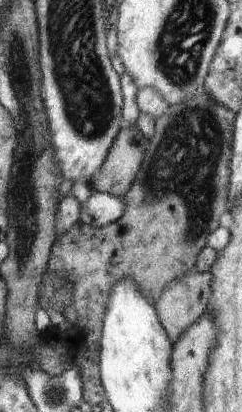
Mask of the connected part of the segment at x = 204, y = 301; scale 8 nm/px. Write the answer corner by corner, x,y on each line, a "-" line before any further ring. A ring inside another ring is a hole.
194,270
181,275
177,281
171,281
160,293
159,301
155,303
157,317
161,321
163,329
166,331
170,341
177,343
181,333
188,327
199,321
199,317
208,309
209,299
211,299
213,275
211,271
197,272

